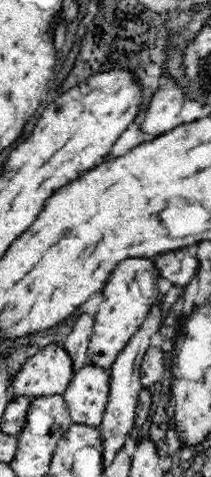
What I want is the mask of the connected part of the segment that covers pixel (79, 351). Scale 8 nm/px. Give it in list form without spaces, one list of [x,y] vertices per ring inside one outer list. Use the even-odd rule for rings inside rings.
[[[92,314],[80,315],[70,334],[66,337],[65,348],[71,354],[72,364],[75,371],[79,371],[82,367],[89,364],[85,358],[85,352],[89,348],[90,337],[93,333],[94,317]]]

